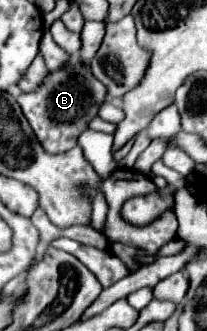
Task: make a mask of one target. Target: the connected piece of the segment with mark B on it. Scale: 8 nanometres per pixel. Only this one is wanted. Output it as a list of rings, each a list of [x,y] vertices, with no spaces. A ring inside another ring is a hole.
[[[72,54],[70,60],[60,70],[50,70],[44,86],[34,92],[18,94],[18,104],[30,122],[38,142],[46,152],[66,152],[78,144],[78,136],[88,128],[90,120],[98,116],[98,108],[106,102],[106,88],[94,78],[88,64],[80,60],[78,54]]]

